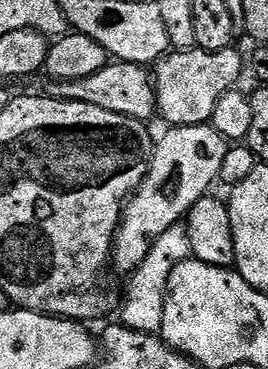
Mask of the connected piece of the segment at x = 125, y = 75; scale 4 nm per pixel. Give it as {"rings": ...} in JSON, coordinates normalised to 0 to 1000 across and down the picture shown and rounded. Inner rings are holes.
{"rings":[[[407,165],[403,176],[366,184],[351,206],[306,206],[306,217],[272,222],[175,225],[183,266],[243,266],[254,276],[351,282],[351,293],[396,293],[396,304],[440,304],[455,314],[485,314],[500,325],[549,333],[552,320],[582,320],[582,228],[571,203],[541,182],[481,168]]]}

